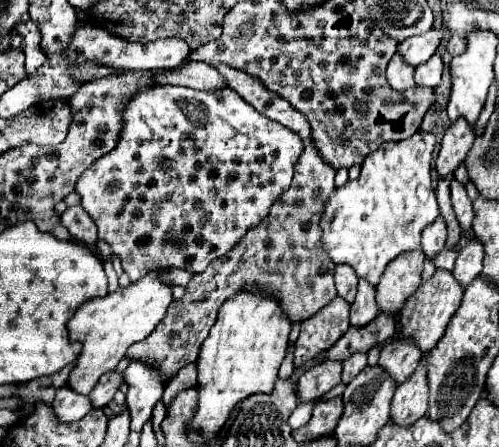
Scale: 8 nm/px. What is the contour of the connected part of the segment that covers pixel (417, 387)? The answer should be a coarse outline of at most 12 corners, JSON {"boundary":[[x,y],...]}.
{"boundary":[[423,354],[397,386],[391,420],[409,426],[427,414],[429,384]]}

